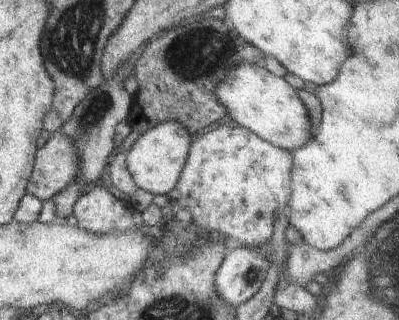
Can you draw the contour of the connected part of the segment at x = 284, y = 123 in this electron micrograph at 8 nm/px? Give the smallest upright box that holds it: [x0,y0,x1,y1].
[215,63,314,153]

